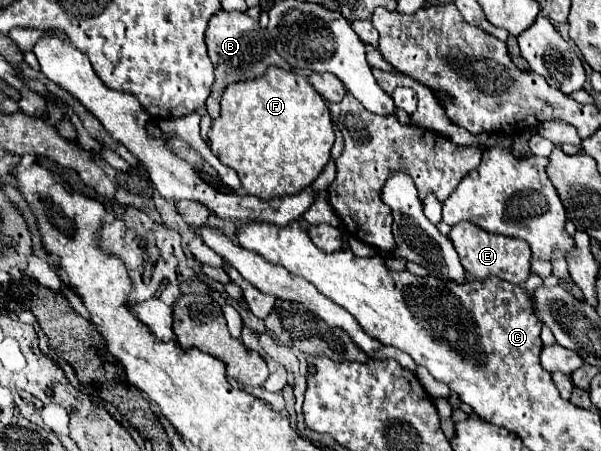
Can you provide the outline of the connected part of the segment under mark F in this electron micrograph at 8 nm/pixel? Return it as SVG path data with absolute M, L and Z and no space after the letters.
M270 67L262 77L238 81L226 87L220 101L220 117L212 121L208 143L212 153L228 167L232 167L246 193L272 199L282 195L296 195L310 187L330 161L330 149L334 143L334 129L330 111L322 95L310 89L308 79L294 75L282 67Z

